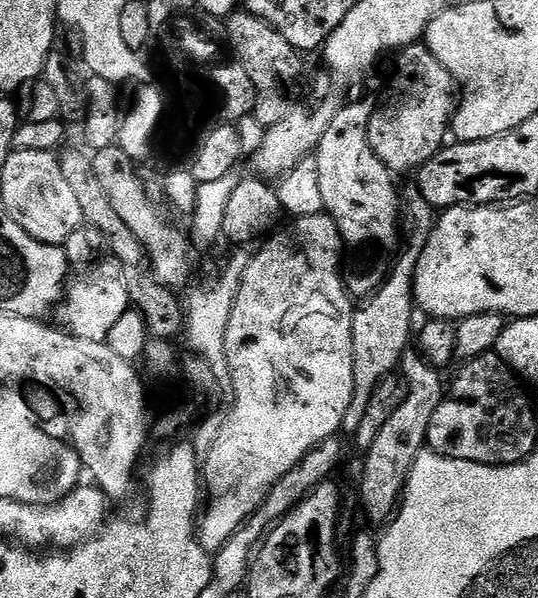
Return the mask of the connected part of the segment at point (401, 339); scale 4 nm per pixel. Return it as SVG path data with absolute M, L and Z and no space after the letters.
M411 250L403 259L394 263L387 276L387 281L370 295L358 303L351 316L353 332L353 400L349 404L349 412L345 412L342 433L353 436L358 425L364 419L365 410L369 407L370 397L386 378L392 377L400 369L401 363L408 353L407 345L413 342L413 326L411 321L417 315L415 305L415 264L419 261L420 251Z

